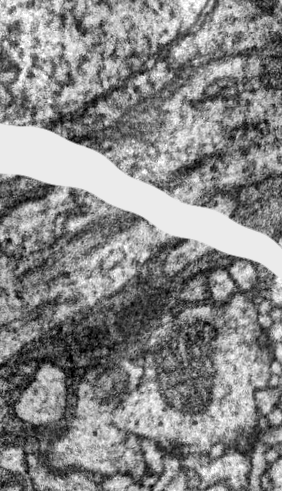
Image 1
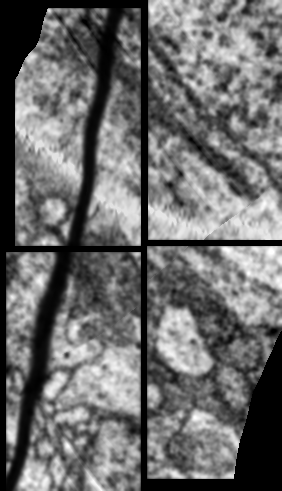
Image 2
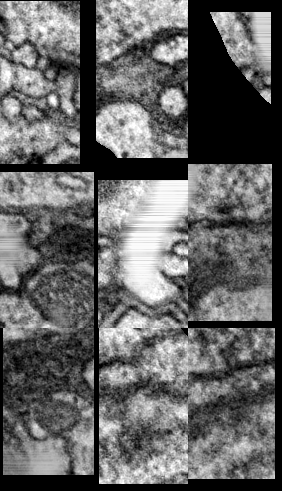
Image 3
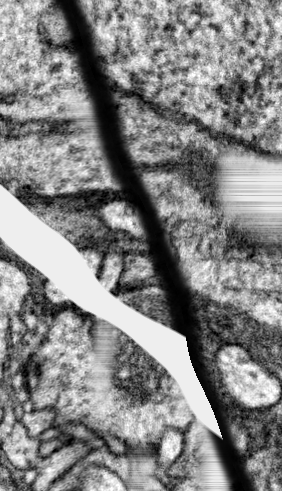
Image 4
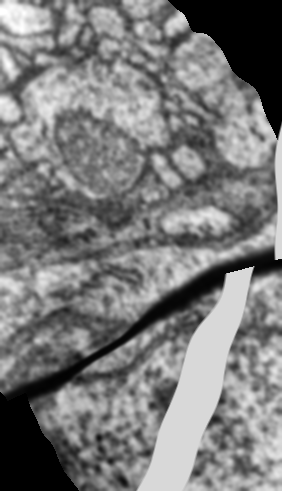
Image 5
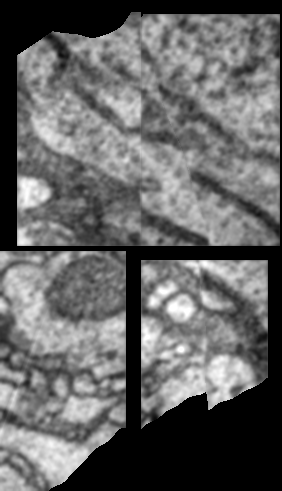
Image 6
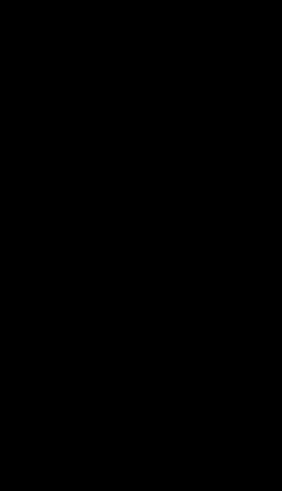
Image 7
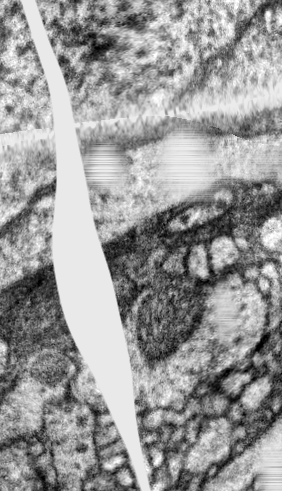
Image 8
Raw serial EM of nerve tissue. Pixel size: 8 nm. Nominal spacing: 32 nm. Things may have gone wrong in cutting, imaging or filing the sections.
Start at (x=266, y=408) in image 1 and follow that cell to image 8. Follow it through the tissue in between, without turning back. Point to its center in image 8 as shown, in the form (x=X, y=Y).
(x=232, y=383)

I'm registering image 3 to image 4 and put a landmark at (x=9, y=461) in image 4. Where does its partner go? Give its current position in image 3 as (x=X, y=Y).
(x=27, y=96)

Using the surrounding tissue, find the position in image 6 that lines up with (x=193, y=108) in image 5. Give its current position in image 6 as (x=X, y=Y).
(x=178, y=361)

